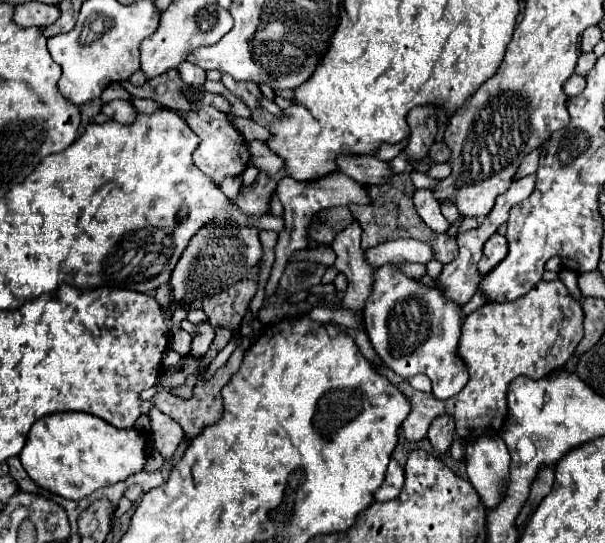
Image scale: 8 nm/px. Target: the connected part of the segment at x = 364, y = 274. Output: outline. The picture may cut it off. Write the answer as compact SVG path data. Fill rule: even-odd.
M359 223L349 225L337 239L333 241L333 251L337 253L335 267L347 277L349 285L343 295L343 307L361 315L365 299L371 291L373 269L365 261L365 251L361 249L361 227Z

